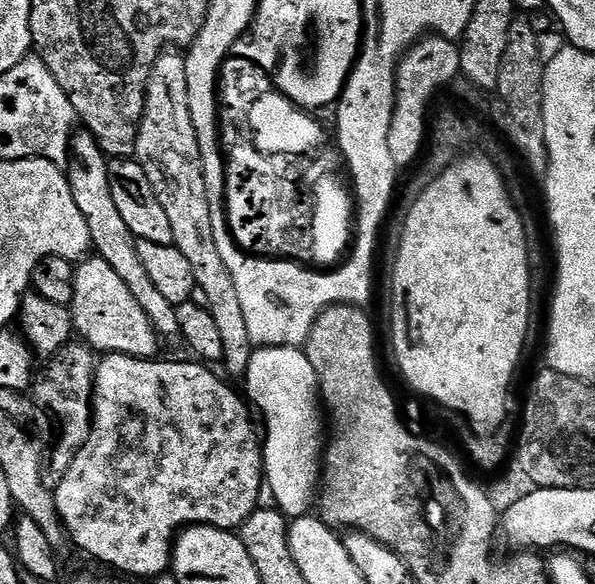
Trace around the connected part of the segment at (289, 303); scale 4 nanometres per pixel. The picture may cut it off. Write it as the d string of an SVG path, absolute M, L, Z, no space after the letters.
M222 239L218 240L218 251L222 251L222 259L226 259L230 275L234 275L234 287L238 287L238 300L246 314L246 327L253 342L260 347L303 346L322 310L330 308L331 305L364 307L372 297L372 269L368 266L372 257L368 251L365 251L355 264L342 267L337 277L317 277L310 271L283 269L276 264L265 267L257 260L239 258Z

